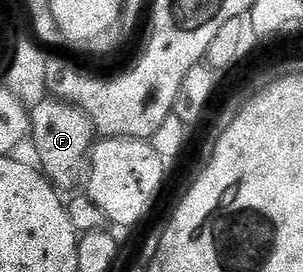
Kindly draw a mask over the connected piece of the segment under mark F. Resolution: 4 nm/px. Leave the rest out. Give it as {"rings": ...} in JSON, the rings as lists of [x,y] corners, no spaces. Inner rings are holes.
{"rings":[[[43,99],[30,109],[30,145],[36,148],[38,168],[57,190],[81,184],[94,144],[92,120],[77,105],[59,99]]]}

